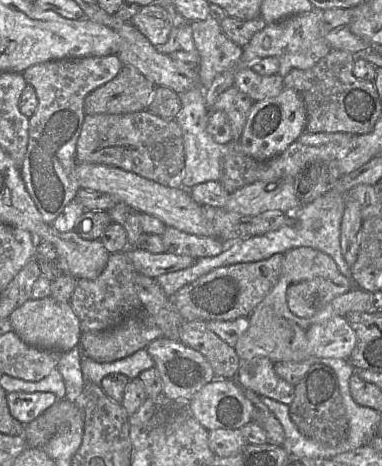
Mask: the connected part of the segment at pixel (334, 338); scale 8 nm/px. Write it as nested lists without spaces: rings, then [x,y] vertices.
[[[336,316],[324,324],[314,324],[306,332],[307,353],[314,358],[349,360],[357,337],[344,317]]]

